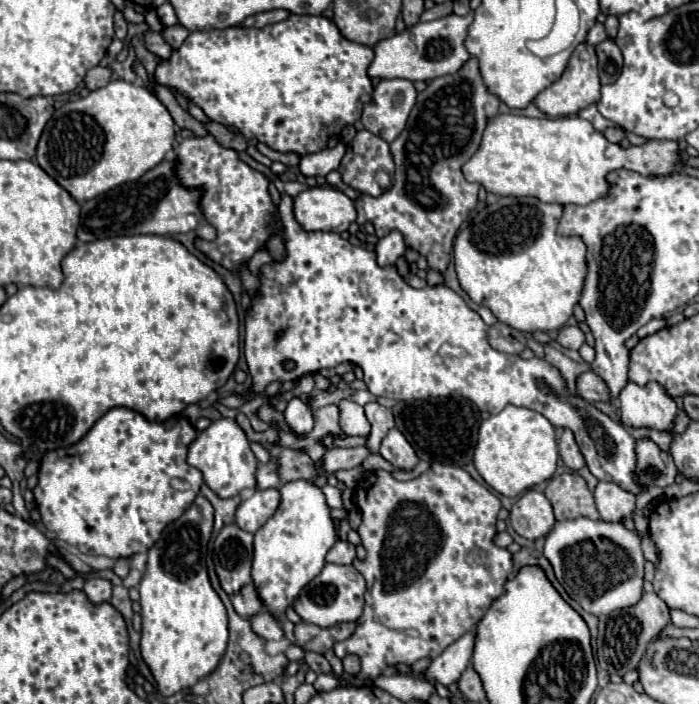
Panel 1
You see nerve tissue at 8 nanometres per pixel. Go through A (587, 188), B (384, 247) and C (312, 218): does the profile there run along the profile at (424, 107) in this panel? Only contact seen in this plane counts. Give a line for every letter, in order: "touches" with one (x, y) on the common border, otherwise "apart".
A: touches (474, 153)
B: touches (400, 232)
C: touches (356, 211)

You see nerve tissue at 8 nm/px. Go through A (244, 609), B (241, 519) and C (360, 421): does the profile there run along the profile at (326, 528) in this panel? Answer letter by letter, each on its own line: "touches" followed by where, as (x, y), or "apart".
A: touches (259, 596)
B: touches (274, 511)
C: apart

